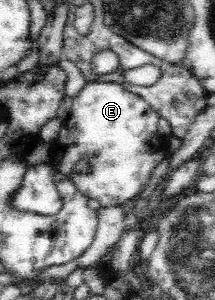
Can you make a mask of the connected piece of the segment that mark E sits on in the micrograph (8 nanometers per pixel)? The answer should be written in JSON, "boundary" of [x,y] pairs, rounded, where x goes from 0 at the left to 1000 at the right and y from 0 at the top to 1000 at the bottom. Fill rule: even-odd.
{"boundary":[[[395,267],[386,293],[335,327],[279,453],[242,480],[228,540],[437,687],[544,690],[665,640],[693,620],[712,567],[786,520],[781,460],[730,430],[740,393],[660,327],[558,280]],[[367,533],[409,547],[391,577],[349,570]]]}

